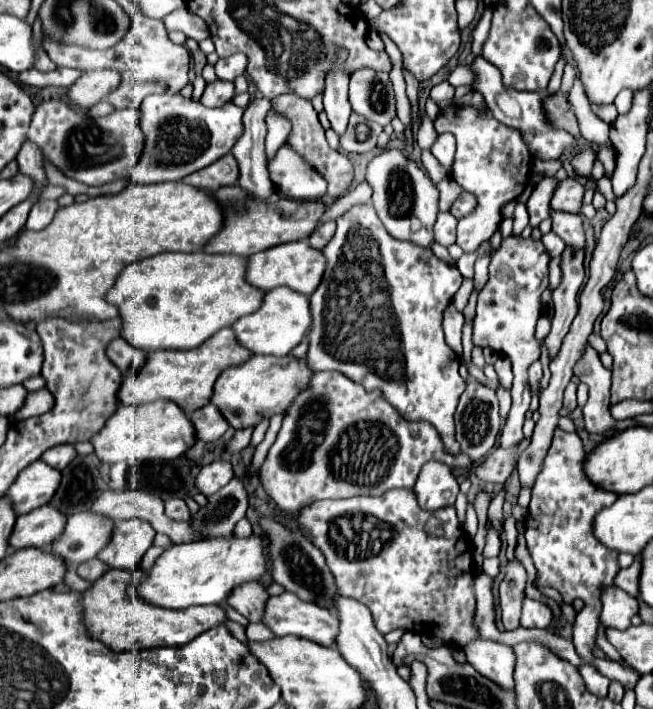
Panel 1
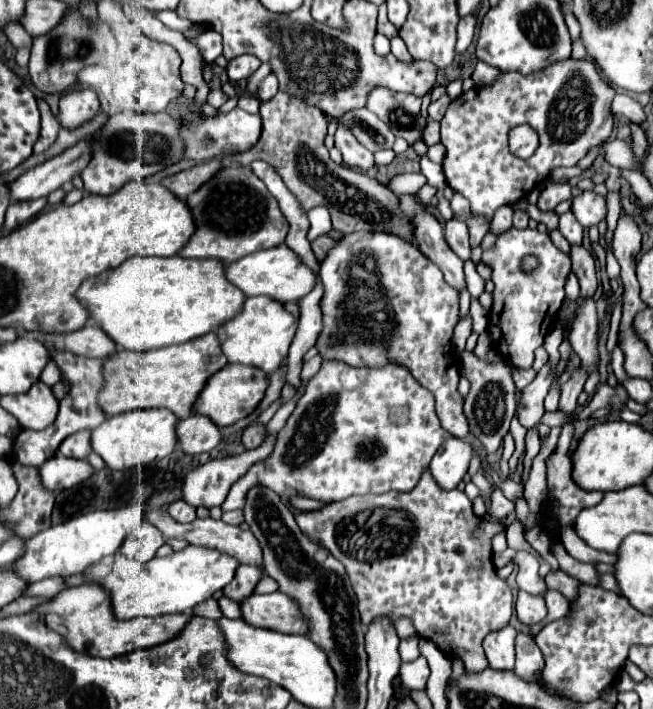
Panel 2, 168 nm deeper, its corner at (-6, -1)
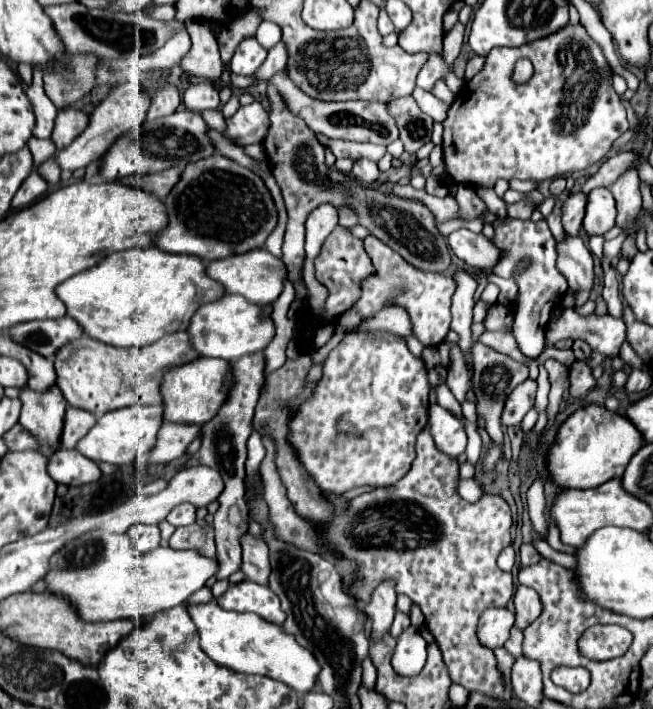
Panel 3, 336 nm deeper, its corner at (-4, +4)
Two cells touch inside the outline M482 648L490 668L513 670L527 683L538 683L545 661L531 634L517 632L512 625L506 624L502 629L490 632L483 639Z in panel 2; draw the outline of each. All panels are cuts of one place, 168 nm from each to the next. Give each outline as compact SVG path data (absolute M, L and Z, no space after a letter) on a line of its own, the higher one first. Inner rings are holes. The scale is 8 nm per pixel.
M512 625L492 631L482 641L489 667L504 671L513 670L515 664L515 639L517 631Z
M517 632L514 674L527 683L538 683L538 677L540 677L544 666L543 654L536 646L534 636L529 633Z

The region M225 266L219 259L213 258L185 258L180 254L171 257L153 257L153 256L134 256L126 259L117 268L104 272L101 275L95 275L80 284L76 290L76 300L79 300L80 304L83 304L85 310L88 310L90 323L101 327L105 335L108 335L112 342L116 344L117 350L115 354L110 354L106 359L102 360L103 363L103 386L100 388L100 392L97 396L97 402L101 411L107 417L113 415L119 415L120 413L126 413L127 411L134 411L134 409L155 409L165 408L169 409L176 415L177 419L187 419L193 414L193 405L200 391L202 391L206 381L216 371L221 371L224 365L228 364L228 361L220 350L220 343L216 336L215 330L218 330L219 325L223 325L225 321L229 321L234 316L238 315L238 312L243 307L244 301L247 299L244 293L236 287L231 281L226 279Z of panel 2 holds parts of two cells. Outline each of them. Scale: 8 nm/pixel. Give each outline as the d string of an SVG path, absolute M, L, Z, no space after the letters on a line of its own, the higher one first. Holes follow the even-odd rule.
M180 254L171 257L134 256L117 268L83 281L75 297L88 310L90 323L101 327L117 348L137 352L161 349L218 330L219 325L238 315L247 297L226 279L225 266L219 259L185 258Z
M209 331L206 335L188 340L186 343L178 345L169 345L161 349L152 349L150 351L137 352L127 351L124 348L117 348L115 354L110 354L103 363L103 386L97 396L97 402L101 411L107 417L134 411L134 409L169 409L176 415L177 419L187 419L193 414L193 405L200 391L202 391L206 381L216 371L221 371L228 361L220 350L220 343L215 331Z

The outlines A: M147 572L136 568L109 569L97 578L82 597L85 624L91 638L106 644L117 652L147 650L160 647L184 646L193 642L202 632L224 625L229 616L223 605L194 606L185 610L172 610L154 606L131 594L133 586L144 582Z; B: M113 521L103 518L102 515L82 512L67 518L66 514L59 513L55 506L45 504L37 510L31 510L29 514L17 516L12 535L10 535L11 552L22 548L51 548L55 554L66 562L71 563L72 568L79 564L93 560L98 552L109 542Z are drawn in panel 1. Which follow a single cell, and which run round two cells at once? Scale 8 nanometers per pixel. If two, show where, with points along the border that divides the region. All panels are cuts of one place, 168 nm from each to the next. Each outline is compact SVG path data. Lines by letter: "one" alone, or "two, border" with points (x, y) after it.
A: one
B: two, border (67, 518), (61, 534), (50, 547)

